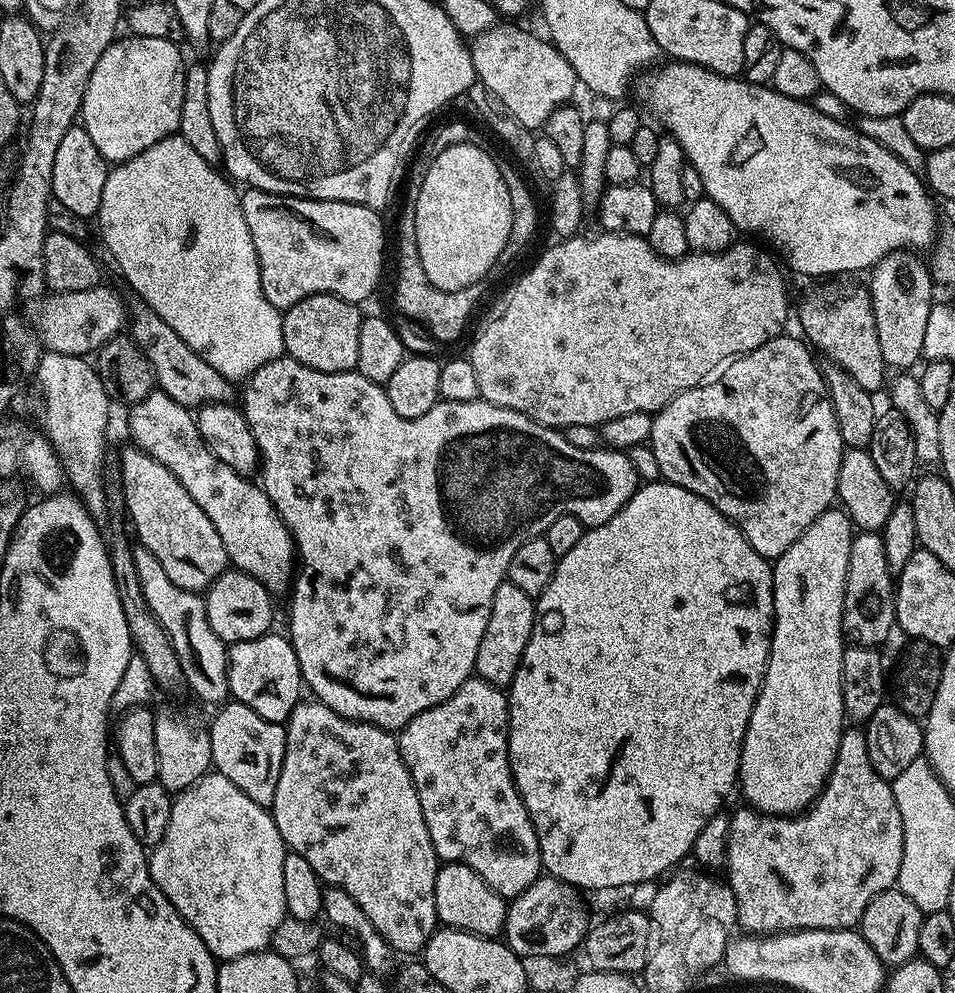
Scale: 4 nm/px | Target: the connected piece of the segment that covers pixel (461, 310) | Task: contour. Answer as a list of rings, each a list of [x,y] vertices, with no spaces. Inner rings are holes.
[[[416,160],[406,172],[406,184],[408,180],[408,201],[400,208],[400,257],[396,260],[396,308],[408,320],[421,324],[436,340],[456,340],[464,332],[476,303],[480,300],[480,284],[471,284],[462,290],[447,292],[438,290],[426,278],[426,270],[422,270],[422,258],[418,258],[418,242],[414,234],[414,210],[418,190],[422,190],[422,178],[426,178],[428,160]]]

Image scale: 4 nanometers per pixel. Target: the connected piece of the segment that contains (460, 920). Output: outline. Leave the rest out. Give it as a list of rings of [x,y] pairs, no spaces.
[[[444,862],[436,869],[434,878],[434,906],[437,921],[445,928],[457,928],[463,932],[473,932],[479,936],[499,937],[504,931],[504,919],[508,913],[505,897],[499,896],[474,869],[465,864]]]

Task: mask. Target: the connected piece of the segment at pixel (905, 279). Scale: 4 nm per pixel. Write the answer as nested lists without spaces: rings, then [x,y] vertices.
[[[908,250],[891,252],[871,269],[872,281],[866,284],[872,295],[874,322],[878,326],[878,346],[882,346],[882,358],[889,369],[912,370],[916,360],[922,357],[922,337],[926,335],[926,318],[934,303],[934,281],[925,261]]]

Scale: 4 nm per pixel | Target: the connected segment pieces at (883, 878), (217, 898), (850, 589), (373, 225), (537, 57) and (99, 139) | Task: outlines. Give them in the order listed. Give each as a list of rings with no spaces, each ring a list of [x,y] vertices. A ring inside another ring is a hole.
[[[860,726],[845,727],[844,736],[840,739],[836,761],[828,776],[823,792],[812,801],[811,805],[799,814],[791,816],[769,816],[766,812],[757,812],[751,807],[743,806],[732,814],[728,825],[728,859],[726,861],[726,883],[732,888],[737,900],[737,921],[739,927],[748,934],[771,934],[773,932],[799,932],[802,928],[838,928],[852,930],[859,925],[866,906],[878,894],[897,887],[902,866],[902,850],[904,849],[904,823],[898,810],[898,802],[894,802],[894,794],[889,781],[879,776],[871,765],[865,729]]]
[[[209,774],[203,776],[197,784],[190,785],[186,791],[179,793],[173,799],[166,834],[162,834],[162,842],[158,842],[151,849],[148,857],[148,869],[158,890],[162,890],[162,894],[166,894],[166,898],[174,906],[174,910],[178,910],[180,917],[196,931],[198,938],[202,938],[202,942],[206,942],[206,946],[217,961],[223,962],[251,952],[265,951],[272,943],[274,930],[286,919],[286,893],[285,887],[282,886],[282,862],[285,851],[284,839],[282,834],[278,834],[278,826],[272,820],[271,811],[265,805],[254,802],[246,794],[242,794],[242,790],[238,790],[238,786],[234,786],[234,782],[230,782],[230,778],[219,774]]]
[[[857,531],[850,546],[846,574],[846,594],[842,610],[845,637],[861,648],[876,648],[891,634],[896,622],[896,586],[894,573],[886,562],[886,546],[880,532]]]
[[[248,188],[240,197],[240,205],[242,214],[246,214],[246,226],[250,226],[250,238],[254,238],[254,250],[258,254],[260,263],[262,290],[268,301],[276,308],[287,310],[290,306],[302,302],[302,298],[314,294],[330,294],[360,306],[363,305],[363,300],[368,300],[375,294],[376,287],[379,286],[380,279],[384,276],[384,220],[380,217],[383,215],[377,209],[337,200],[307,200],[304,196],[279,196],[277,192],[263,192],[257,188]]]
[[[497,26],[475,37],[470,44],[476,79],[485,84],[506,104],[522,126],[543,129],[554,110],[565,107],[578,89],[570,62],[547,39],[523,32],[520,28]]]
[[[129,35],[127,39],[113,40],[102,58],[98,58],[98,66],[94,66],[94,74],[90,74],[90,82],[86,86],[82,109],[82,126],[86,134],[90,134],[94,146],[98,146],[98,154],[113,165],[122,164],[173,135],[180,126],[184,101],[186,61],[180,53],[181,45],[166,38]]]

